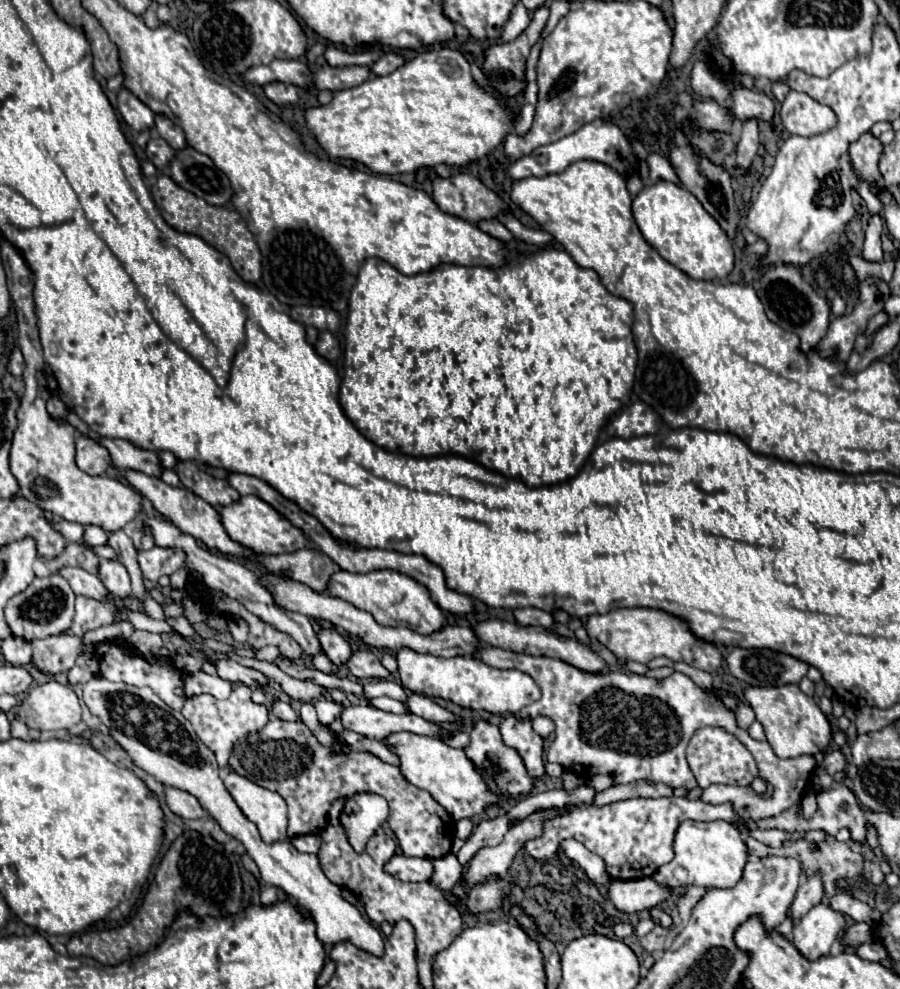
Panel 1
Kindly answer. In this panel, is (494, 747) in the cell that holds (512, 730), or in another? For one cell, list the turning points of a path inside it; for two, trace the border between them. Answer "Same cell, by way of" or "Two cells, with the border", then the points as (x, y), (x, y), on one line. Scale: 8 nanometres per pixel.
Two cells, with the border (499, 726), (504, 744), (514, 747), (518, 751), (528, 769), (529, 775), (537, 779)

